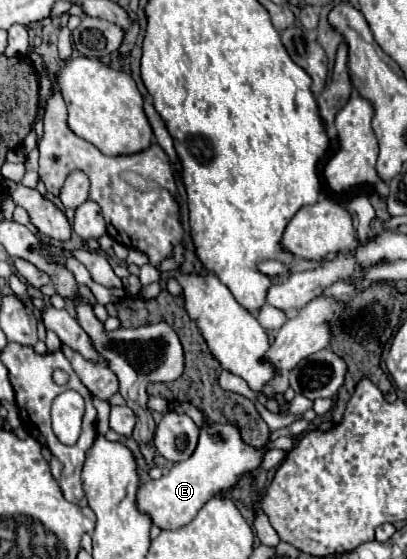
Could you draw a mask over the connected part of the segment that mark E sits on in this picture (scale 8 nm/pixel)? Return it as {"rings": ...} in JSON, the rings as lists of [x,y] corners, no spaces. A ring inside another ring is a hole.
{"rings":[[[208,423],[200,429],[200,441],[190,459],[176,463],[168,475],[160,479],[150,479],[138,489],[136,503],[144,515],[150,515],[152,525],[172,531],[190,523],[200,507],[218,495],[222,489],[232,487],[238,477],[256,469],[262,461],[262,451],[246,445],[240,431],[228,423]]]}

